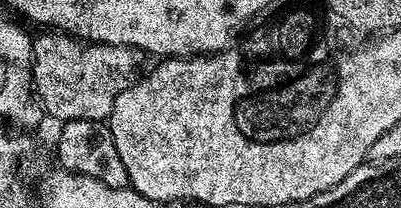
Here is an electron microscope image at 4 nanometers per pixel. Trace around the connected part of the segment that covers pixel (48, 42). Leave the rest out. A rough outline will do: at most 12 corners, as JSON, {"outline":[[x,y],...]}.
{"outline":[[33,37],[33,92],[57,123],[108,122],[143,54]]}

